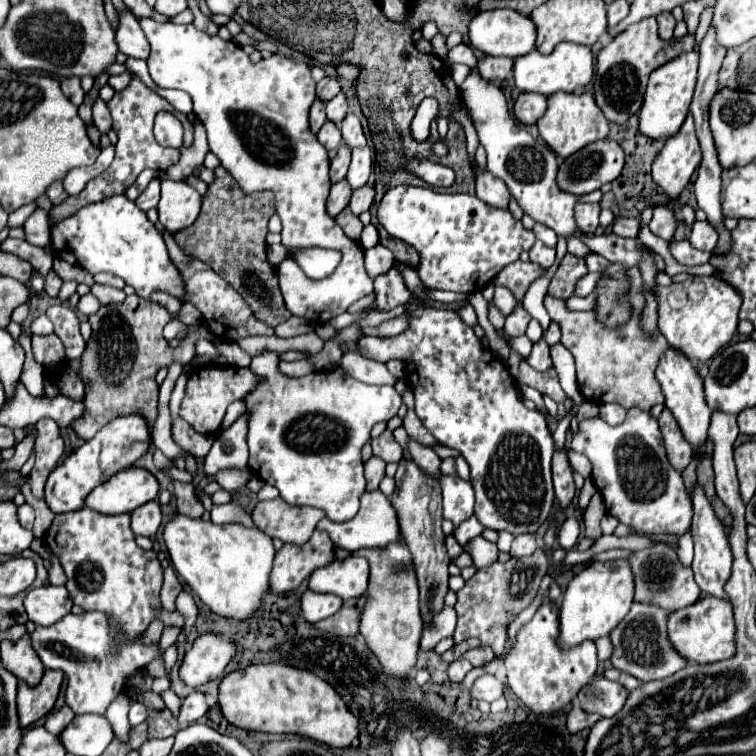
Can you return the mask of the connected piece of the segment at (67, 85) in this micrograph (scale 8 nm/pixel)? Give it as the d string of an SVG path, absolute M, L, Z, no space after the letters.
M63 78L63 80L61 80L61 90L63 90L63 94L65 94L75 106L79 106L79 104L83 102L85 92L83 92L81 86L79 86L79 78Z

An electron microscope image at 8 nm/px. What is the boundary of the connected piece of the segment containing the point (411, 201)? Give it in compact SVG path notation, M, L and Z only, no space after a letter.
M421 186L391 188L379 204L377 218L391 236L417 248L421 256L417 274L433 290L479 292L503 266L515 262L535 242L535 234L513 220L509 210L495 210L469 194L433 192Z

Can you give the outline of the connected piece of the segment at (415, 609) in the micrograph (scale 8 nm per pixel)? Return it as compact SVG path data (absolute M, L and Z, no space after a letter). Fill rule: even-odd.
M401 540L399 544L391 544L387 552L357 550L353 555L367 558L371 566L369 600L361 614L359 632L363 634L367 646L379 658L385 674L397 680L407 678L415 668L415 660L419 652L419 630L423 624L419 614L419 588L417 588L411 554L405 548L405 542ZM395 566L407 566L407 572L395 574Z

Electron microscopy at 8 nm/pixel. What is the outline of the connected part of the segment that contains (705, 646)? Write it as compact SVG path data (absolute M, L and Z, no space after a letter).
M713 596L699 598L695 604L671 612L667 618L667 638L673 650L689 664L711 664L731 658L731 654L735 652L733 634L735 622L731 604Z

